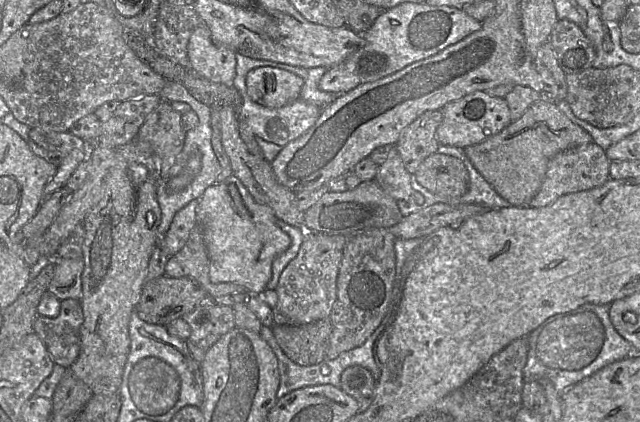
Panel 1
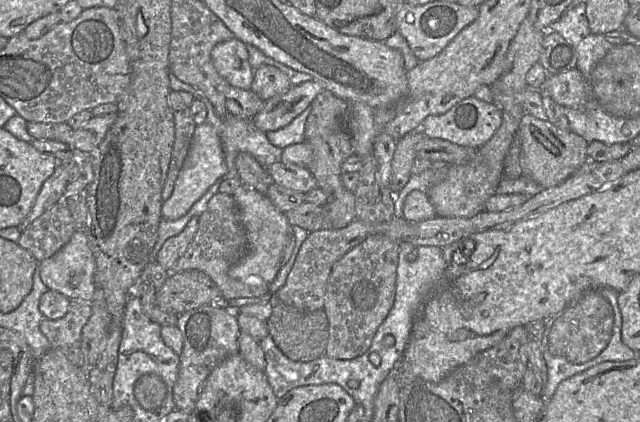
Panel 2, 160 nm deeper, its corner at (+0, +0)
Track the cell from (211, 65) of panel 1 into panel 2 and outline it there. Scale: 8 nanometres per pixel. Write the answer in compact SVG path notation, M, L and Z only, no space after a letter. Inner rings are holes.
M237 38L220 42L211 51L217 72L231 85L250 90L255 70L249 62L246 44Z

